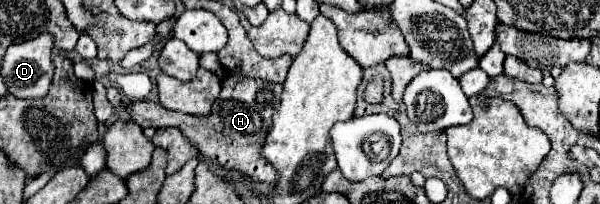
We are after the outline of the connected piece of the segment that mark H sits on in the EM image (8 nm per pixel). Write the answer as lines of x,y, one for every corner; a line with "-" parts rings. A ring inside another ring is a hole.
226,77
222,81
222,91
208,117
194,117
194,115
170,111
170,109
164,109
160,103
152,103
152,101
134,101
128,107
128,113
130,113
130,119
138,123
140,127
156,127
156,129
176,127
200,151
202,157
226,169
236,169
240,173
246,173
256,181
274,185
278,179
276,169
266,159
262,159
260,149
272,125
272,115
280,103
280,93
282,93
280,83
266,83
264,79
256,81
256,79
244,77
230,85
230,79

